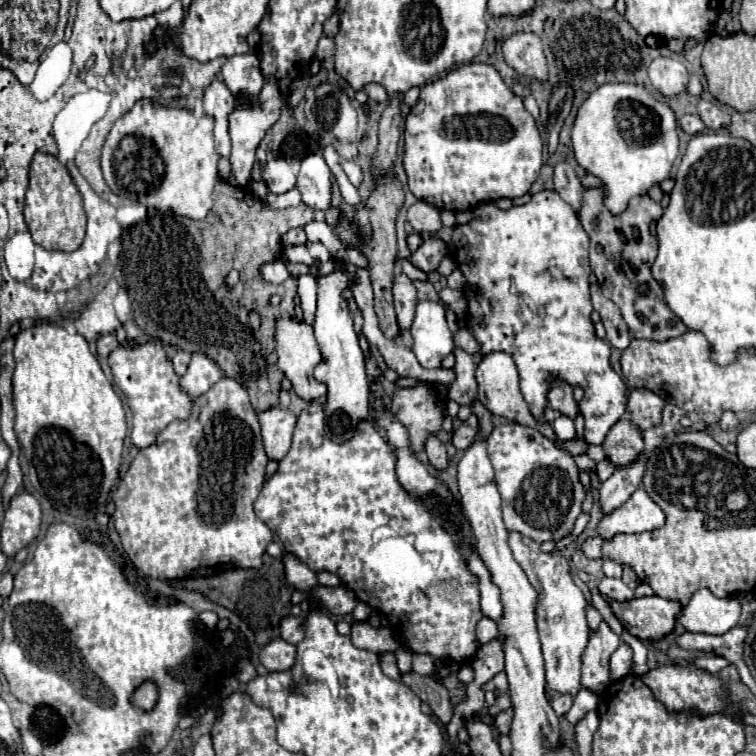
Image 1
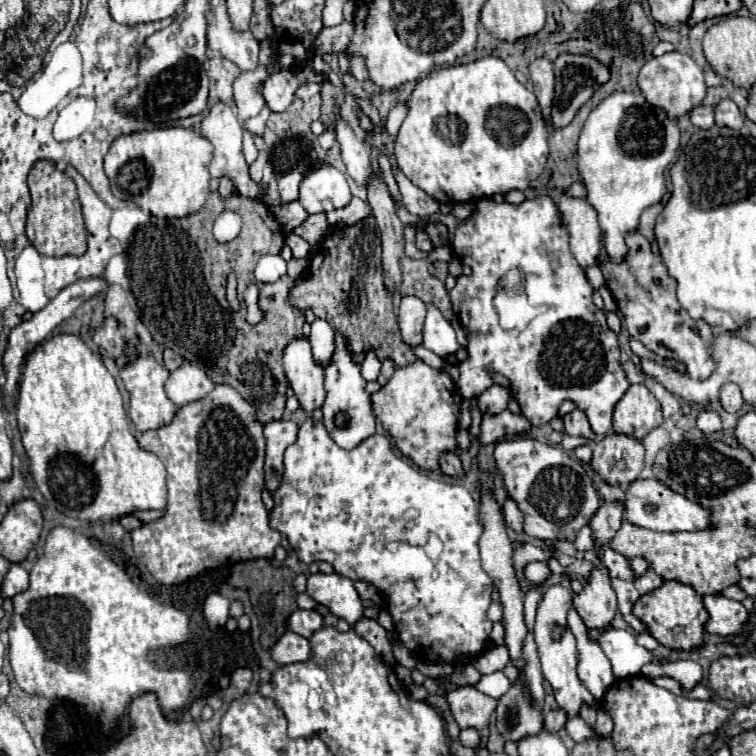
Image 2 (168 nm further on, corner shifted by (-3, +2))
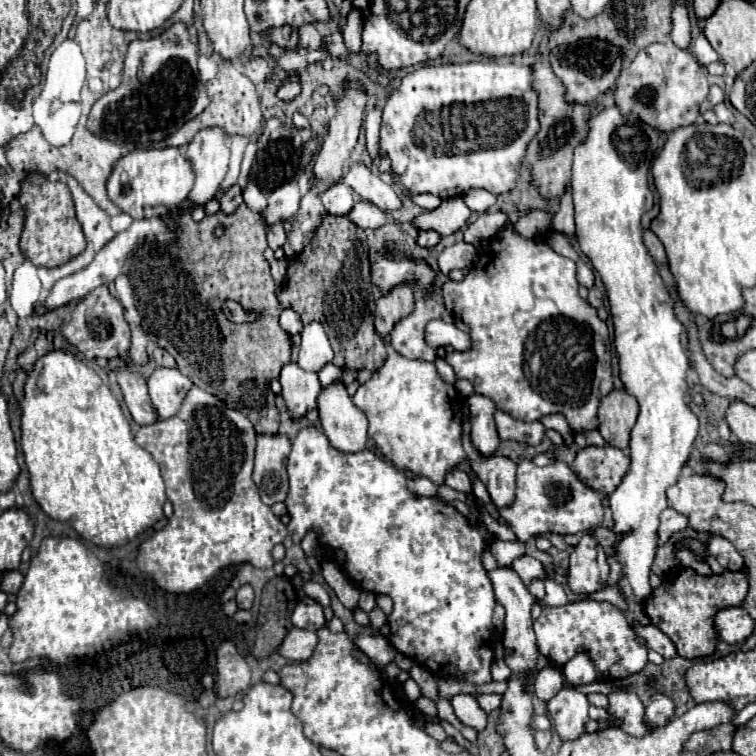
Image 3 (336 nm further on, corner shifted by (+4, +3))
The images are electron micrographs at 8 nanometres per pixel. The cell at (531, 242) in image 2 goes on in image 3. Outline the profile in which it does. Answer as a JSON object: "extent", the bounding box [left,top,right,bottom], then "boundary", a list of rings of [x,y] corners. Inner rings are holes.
{"extent":[442,222,614,432],"boundary":[[[506,222],[506,226],[502,226],[498,230],[498,234],[490,240],[488,244],[488,252],[478,252],[474,266],[470,268],[470,272],[462,278],[462,280],[448,280],[448,284],[442,286],[442,294],[444,294],[444,304],[446,308],[454,308],[454,312],[460,312],[462,322],[468,324],[470,328],[470,338],[472,338],[472,346],[466,352],[454,352],[446,356],[446,362],[452,364],[456,378],[464,378],[470,380],[474,390],[478,394],[484,394],[488,398],[492,398],[496,402],[496,406],[508,414],[512,414],[516,420],[522,422],[534,422],[544,418],[546,414],[552,412],[560,412],[566,416],[572,432],[574,430],[588,430],[588,428],[596,428],[598,426],[598,404],[600,398],[608,396],[614,388],[614,380],[612,380],[612,366],[610,366],[610,332],[606,322],[602,322],[598,318],[598,312],[594,306],[590,306],[584,298],[580,298],[578,294],[578,280],[576,280],[576,264],[560,254],[556,254],[544,240],[530,240],[522,234],[518,234],[514,230],[514,222]]]}

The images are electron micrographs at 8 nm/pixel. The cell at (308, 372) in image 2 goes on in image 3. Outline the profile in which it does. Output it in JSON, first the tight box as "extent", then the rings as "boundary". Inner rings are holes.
{"extent":[280,362,322,418],"boundary":[[[288,362],[280,372],[280,384],[290,418],[302,418],[316,408],[316,396],[322,390],[318,374],[302,370],[296,362]]]}

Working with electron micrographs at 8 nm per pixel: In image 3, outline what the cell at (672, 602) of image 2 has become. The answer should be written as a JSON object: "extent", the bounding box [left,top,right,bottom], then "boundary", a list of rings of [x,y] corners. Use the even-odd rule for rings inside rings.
{"extent":[644,568,748,658],"boundary":[[[678,568],[674,578],[662,580],[662,584],[644,602],[644,612],[650,622],[660,628],[678,650],[682,658],[700,658],[714,652],[716,632],[712,626],[718,608],[740,606],[748,594],[748,578],[744,572],[724,572],[722,576],[702,578],[692,568]]]}

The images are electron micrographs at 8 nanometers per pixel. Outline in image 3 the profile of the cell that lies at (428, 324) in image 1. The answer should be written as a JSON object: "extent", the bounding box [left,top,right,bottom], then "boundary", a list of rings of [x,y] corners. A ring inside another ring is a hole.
{"extent":[426,320,470,350],"boundary":[[[432,320],[426,324],[426,344],[434,350],[452,346],[454,350],[468,350],[470,348],[470,336],[462,330],[458,330],[454,324],[446,324],[444,320]]]}

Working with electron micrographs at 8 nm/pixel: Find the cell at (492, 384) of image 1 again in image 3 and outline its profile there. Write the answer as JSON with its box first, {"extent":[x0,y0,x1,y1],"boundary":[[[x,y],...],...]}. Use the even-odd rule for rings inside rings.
{"extent":[466,394,500,456],"boundary":[[[472,394],[466,398],[468,410],[470,410],[470,424],[472,424],[472,444],[476,446],[476,450],[482,456],[490,456],[500,438],[494,426],[494,412],[496,412],[496,404],[492,400],[488,400],[488,396],[484,394]]]}

